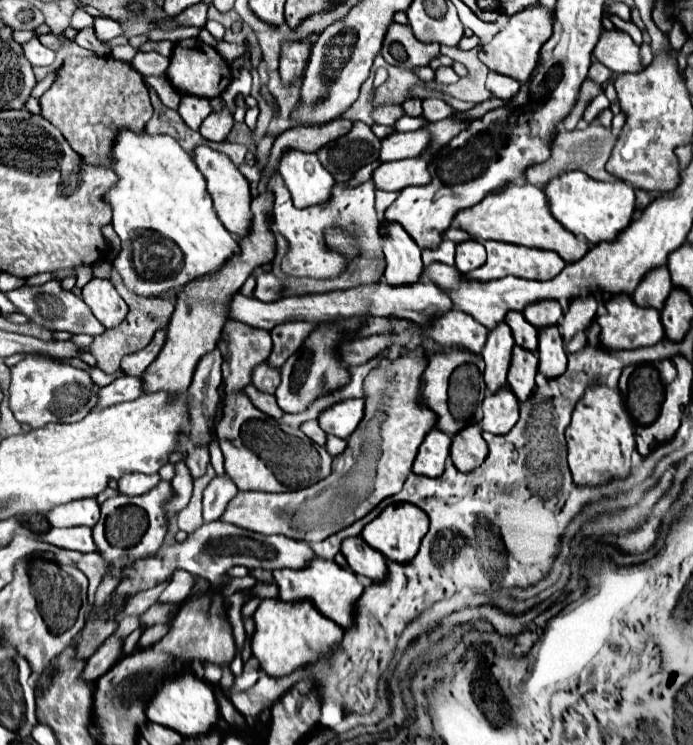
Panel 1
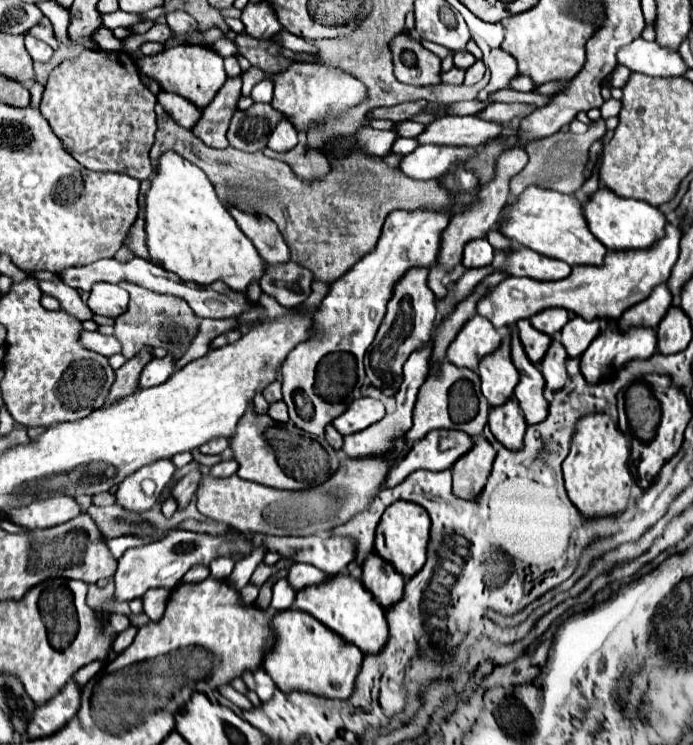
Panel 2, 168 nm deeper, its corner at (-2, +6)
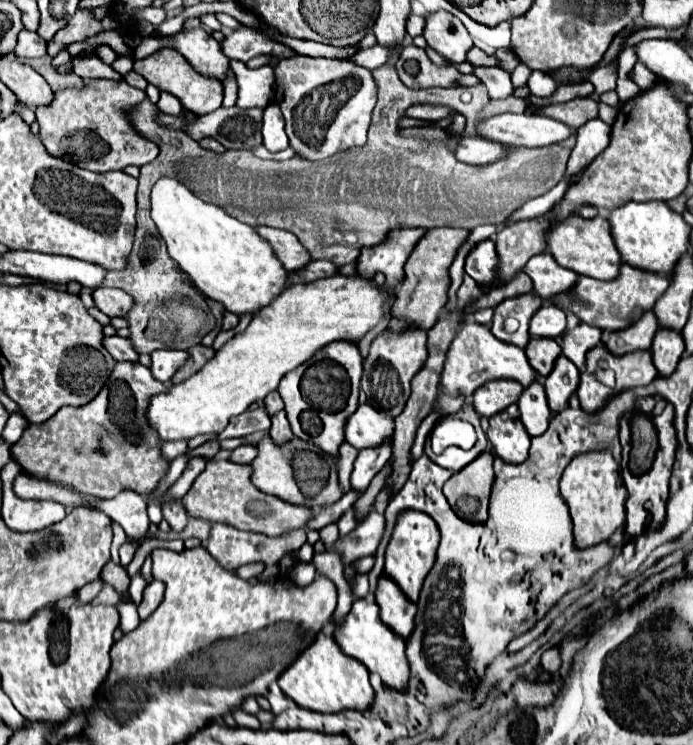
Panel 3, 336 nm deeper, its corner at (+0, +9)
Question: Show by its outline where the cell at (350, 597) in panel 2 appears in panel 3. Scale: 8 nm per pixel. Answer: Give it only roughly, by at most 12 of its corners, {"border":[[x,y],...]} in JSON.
{"border":[[356,600],[336,642],[406,692],[406,640],[382,624],[376,604]]}

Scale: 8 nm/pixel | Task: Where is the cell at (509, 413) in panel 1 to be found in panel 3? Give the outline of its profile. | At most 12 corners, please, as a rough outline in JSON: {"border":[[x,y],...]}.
{"border":[[516,404],[490,418],[488,440],[508,464],[528,458]]}

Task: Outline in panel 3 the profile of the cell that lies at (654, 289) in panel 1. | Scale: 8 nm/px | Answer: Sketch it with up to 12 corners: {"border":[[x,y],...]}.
{"border":[[650,312],[608,334],[610,352],[652,348],[658,322]]}

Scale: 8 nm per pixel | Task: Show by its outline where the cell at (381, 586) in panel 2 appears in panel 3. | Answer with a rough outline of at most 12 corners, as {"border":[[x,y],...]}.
{"border":[[386,576],[378,582],[380,618],[402,638],[414,630],[416,604]]}

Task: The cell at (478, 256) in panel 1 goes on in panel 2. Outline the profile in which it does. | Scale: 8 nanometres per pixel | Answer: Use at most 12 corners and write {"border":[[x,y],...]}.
{"border":[[486,239],[468,241],[462,255],[466,269],[492,263],[494,249]]}

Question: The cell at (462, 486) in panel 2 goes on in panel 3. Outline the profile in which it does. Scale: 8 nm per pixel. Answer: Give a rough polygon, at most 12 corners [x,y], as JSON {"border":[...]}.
{"border":[[484,452],[444,484],[452,510],[466,522],[488,520],[494,482]]}

